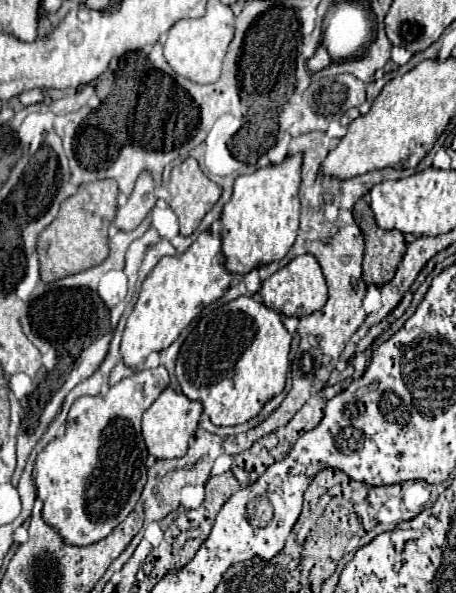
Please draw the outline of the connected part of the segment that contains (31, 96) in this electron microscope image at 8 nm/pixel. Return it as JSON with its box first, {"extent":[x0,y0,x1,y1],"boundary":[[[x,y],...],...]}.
{"extent":[20,89,44,105],"boundary":[[[30,89],[30,91],[24,91],[24,93],[20,95],[20,101],[22,101],[22,105],[40,103],[40,101],[44,101],[44,93],[42,93],[40,89]]]}

